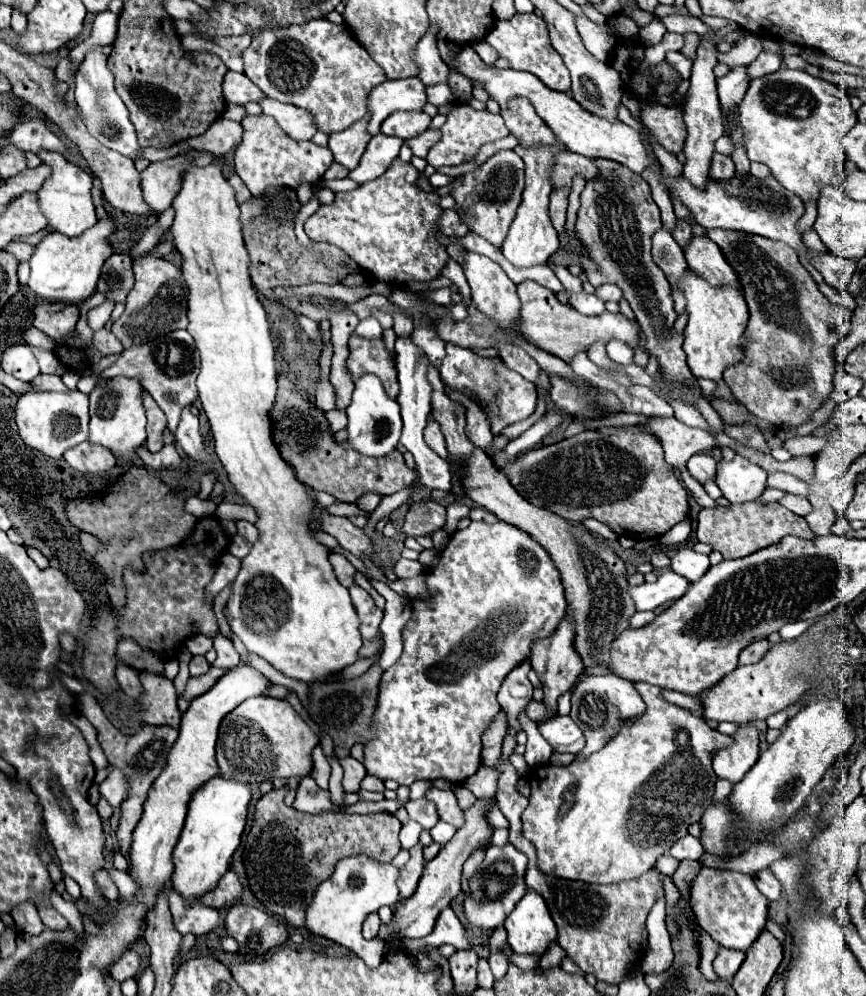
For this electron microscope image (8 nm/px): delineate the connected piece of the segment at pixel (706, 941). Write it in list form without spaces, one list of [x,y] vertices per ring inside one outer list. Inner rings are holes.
[[[701,934],[701,938],[699,938],[699,948],[701,948],[701,964],[699,964],[701,972],[705,974],[707,980],[719,980],[719,976],[715,976],[715,970],[713,970],[713,966],[711,966],[711,960],[715,958],[715,954],[717,954],[717,950],[719,950],[719,944],[713,942],[707,934]]]

